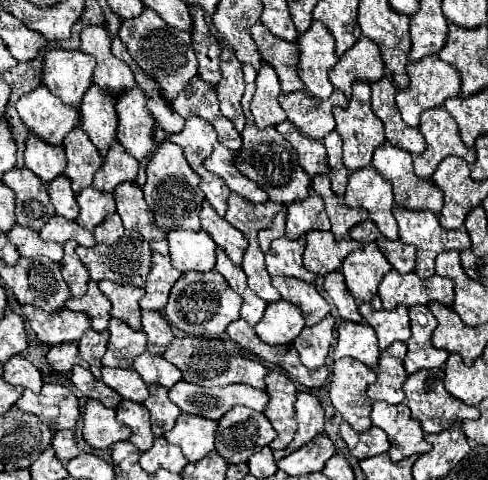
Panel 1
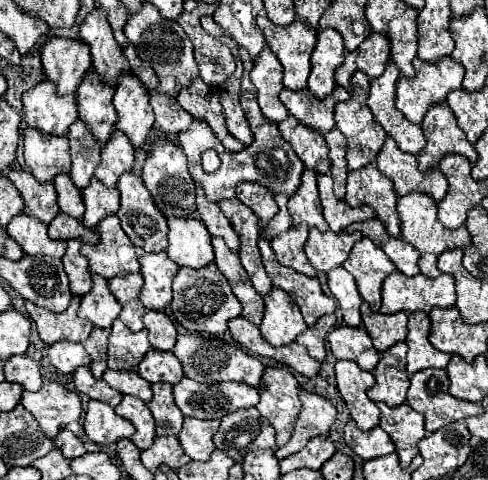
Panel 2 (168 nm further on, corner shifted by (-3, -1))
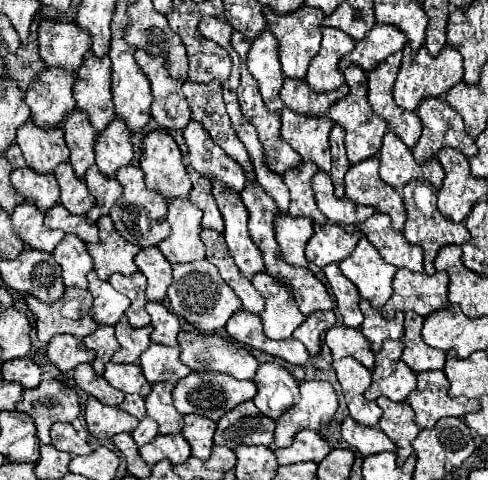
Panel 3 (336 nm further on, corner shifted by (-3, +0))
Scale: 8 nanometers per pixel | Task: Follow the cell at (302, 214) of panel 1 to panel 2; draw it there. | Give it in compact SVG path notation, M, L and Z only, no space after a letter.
M306 169L302 173L302 185L290 197L288 211L292 215L292 225L306 223L308 227L316 227L322 233L330 229L326 219L322 217L322 205L316 189L316 173L312 169Z

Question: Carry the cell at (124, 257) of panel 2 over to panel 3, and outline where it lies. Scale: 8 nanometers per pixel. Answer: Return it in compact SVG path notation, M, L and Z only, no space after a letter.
M102 216L96 222L100 230L100 242L98 244L88 244L88 252L94 260L94 270L102 280L108 280L114 272L130 276L138 270L134 264L134 256L140 252L136 244L126 242L118 230L114 228L110 216Z

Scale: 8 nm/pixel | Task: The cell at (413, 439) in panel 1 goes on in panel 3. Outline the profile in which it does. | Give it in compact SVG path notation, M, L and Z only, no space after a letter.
M380 396L376 404L384 412L378 426L396 444L396 462L404 464L404 460L412 454L412 440L420 432L414 422L414 410L406 402L392 402L384 396Z

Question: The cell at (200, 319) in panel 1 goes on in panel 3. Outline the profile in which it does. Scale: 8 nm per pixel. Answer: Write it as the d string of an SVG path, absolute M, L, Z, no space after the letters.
M208 260L188 262L188 264L174 264L174 282L168 288L170 308L174 314L186 318L190 324L194 324L200 332L214 334L216 330L224 328L228 318L242 308L240 298L234 294L234 290L220 278L216 266Z

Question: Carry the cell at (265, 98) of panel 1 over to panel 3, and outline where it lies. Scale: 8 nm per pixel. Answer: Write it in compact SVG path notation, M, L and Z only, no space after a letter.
M262 30L260 36L252 40L252 48L248 52L248 70L258 80L260 94L268 110L282 110L284 102L280 100L280 88L284 74L278 60L278 40L270 30Z

